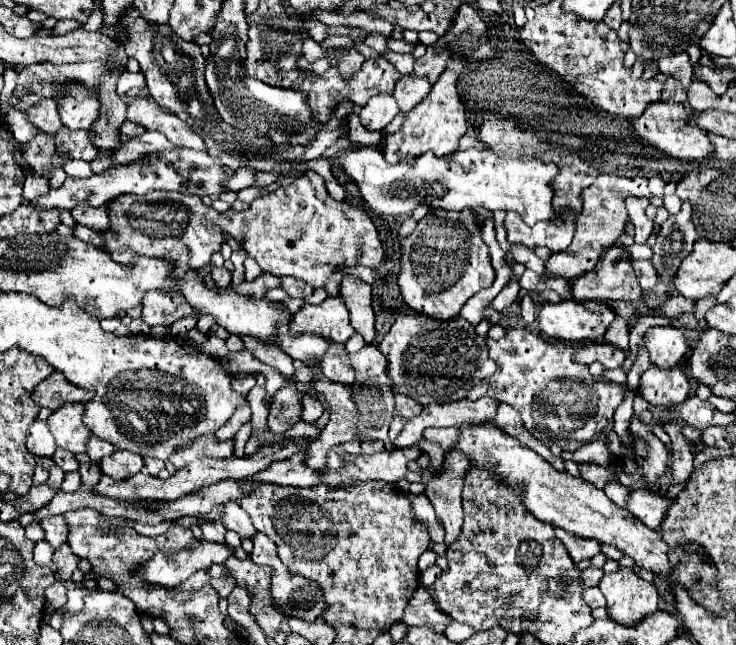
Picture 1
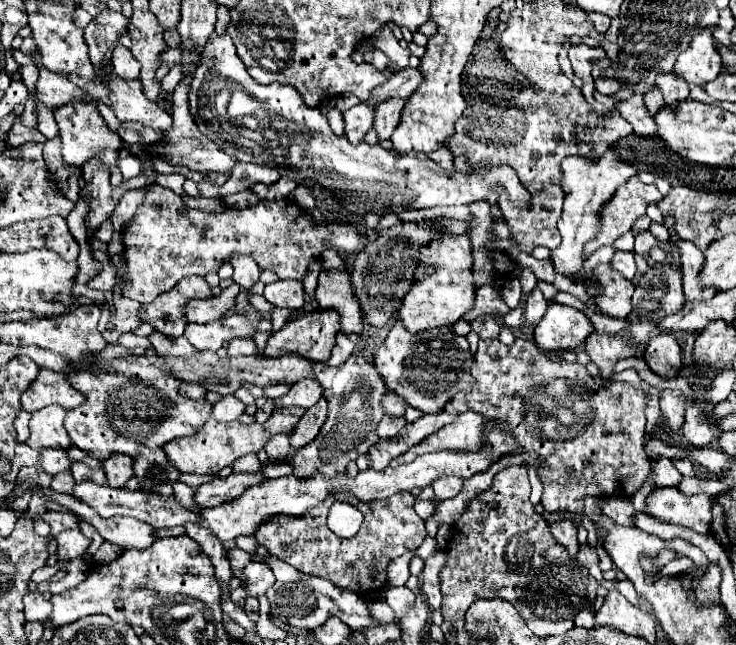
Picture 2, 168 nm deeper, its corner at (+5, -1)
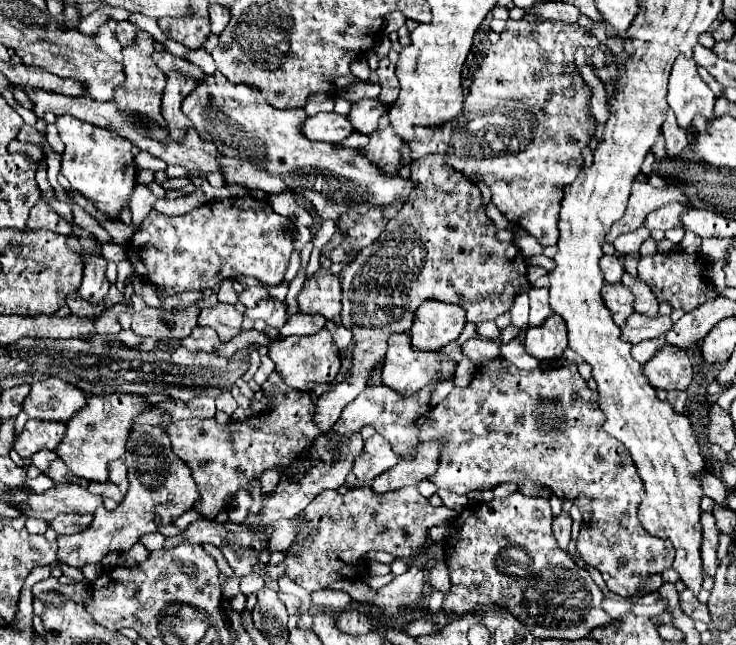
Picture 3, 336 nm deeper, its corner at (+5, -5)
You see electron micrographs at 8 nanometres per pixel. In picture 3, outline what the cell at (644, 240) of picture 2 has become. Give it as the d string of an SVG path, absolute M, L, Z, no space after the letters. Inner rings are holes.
M676 251L676 253L656 253L652 257L642 257L638 261L638 277L652 289L658 303L670 303L672 309L684 309L686 313L694 311L704 301L720 297L720 291L708 277L706 261L698 253L690 255L684 251Z

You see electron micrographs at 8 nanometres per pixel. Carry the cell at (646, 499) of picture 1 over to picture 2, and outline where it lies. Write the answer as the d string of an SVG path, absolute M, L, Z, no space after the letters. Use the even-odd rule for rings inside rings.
M676 487L654 489L644 503L644 513L672 525L690 527L698 533L708 533L710 525L710 503L712 497L700 495L682 495Z

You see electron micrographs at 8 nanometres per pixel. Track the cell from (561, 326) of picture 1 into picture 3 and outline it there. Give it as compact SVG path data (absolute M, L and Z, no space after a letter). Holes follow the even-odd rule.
M552 313L542 325L528 327L524 333L524 347L536 359L558 359L568 347L564 319Z

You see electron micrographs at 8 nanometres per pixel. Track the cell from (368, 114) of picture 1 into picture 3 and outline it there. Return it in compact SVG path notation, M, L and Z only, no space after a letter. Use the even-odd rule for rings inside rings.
M332 111L332 113L316 113L308 117L302 125L302 133L312 141L336 143L346 139L352 131L350 131L350 123L346 123L346 117Z

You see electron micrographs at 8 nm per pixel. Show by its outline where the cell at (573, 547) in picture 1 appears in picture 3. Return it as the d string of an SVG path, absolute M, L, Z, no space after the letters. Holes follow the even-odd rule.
M562 511L558 517L554 517L552 529L554 529L554 537L558 541L558 547L562 551L566 551L568 543L570 543L570 533L572 533L572 517Z

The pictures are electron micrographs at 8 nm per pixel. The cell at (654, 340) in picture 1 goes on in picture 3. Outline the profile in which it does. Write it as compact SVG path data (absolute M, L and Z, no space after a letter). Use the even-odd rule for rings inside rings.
M666 345L646 365L644 375L656 389L688 389L692 365L686 349Z

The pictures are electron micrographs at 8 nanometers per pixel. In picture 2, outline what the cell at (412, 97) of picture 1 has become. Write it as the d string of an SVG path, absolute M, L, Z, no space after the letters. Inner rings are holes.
M394 97L394 99L386 99L384 103L380 103L376 107L376 119L374 119L374 129L378 133L378 139L390 139L392 131L398 127L400 123L400 113L404 107L404 99Z

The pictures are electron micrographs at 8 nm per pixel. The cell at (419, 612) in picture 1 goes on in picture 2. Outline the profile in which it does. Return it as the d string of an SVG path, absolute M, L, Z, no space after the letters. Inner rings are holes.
M386 587L384 599L394 609L396 619L402 619L404 613L408 613L414 607L416 595L408 587Z

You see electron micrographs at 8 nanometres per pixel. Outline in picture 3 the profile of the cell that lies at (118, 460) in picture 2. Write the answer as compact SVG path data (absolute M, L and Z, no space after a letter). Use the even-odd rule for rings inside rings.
M118 459L118 461L110 463L108 465L108 471L110 471L110 481L114 485L118 485L118 489L122 493L126 493L128 491L128 483L126 483L126 465L124 465L124 461Z

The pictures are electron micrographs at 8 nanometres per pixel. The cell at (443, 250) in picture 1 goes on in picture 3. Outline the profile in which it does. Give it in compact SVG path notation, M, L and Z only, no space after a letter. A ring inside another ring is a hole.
M422 303L410 329L412 347L418 351L440 351L458 339L466 325L462 307L448 303Z

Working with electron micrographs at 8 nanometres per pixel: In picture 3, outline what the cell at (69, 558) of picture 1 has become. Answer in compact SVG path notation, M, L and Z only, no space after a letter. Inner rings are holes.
M134 427L132 435L126 441L126 465L128 465L128 493L124 497L124 501L114 509L114 511L106 511L104 507L98 507L98 511L94 513L94 521L88 527L88 531L82 531L78 535L58 535L58 563L82 569L84 565L96 565L102 561L104 555L112 553L112 551L128 551L140 535L144 533L154 533L158 525L170 525L174 523L184 511L188 511L194 501L198 499L198 489L196 483L192 479L192 473L188 469L188 465L174 455L168 433L164 429L158 427L148 427L148 429L138 429Z

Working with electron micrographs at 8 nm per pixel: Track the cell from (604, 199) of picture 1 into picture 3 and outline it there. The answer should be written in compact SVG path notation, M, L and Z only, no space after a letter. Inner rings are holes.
M636 181L636 187L632 189L632 195L630 195L630 201L628 201L628 209L622 217L620 223L616 223L608 235L606 241L614 243L616 237L620 237L622 233L630 233L630 231L636 231L638 227L642 227L646 215L662 205L668 205L668 203L682 203L682 205L688 205L690 199L684 195L684 191L680 187L662 187L662 189L656 189L648 183L640 183Z

